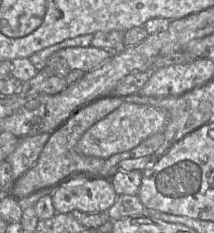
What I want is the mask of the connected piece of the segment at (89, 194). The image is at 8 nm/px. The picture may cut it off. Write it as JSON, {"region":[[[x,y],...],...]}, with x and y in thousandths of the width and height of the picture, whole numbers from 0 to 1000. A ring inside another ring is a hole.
{"region":[[[402,764],[374,777],[374,794],[346,807],[308,798],[262,807],[257,824],[238,837],[262,914],[327,914],[346,901],[402,914],[463,914],[500,910],[528,884],[551,841],[528,785],[486,773],[411,773]]]}

